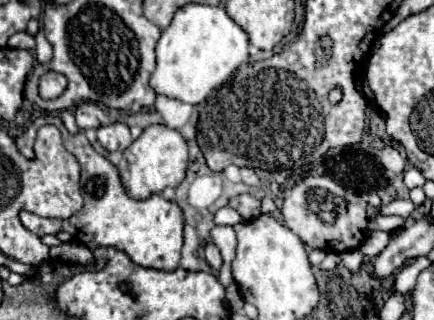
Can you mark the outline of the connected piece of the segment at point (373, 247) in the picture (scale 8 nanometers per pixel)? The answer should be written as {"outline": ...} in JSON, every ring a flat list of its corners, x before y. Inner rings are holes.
{"outline":[[372,231,368,233,368,237,364,239,364,243,360,245,360,251,368,257,376,257,378,253,382,253,382,249,390,243,392,235,384,233,384,231]]}

